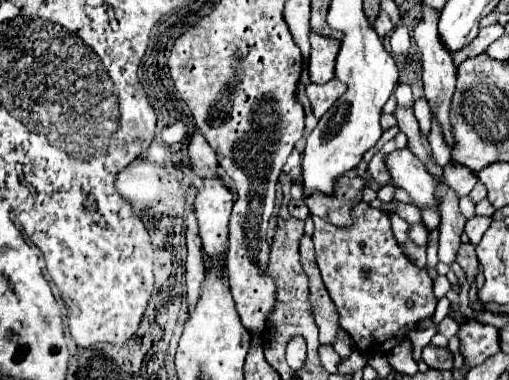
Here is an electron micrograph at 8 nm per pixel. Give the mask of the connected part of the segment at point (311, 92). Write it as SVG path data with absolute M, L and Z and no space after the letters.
M331 79L329 83L323 85L307 85L307 97L311 101L313 107L313 115L319 119L321 115L325 115L331 105L345 93L347 87L343 87L343 83L339 83L339 79Z

